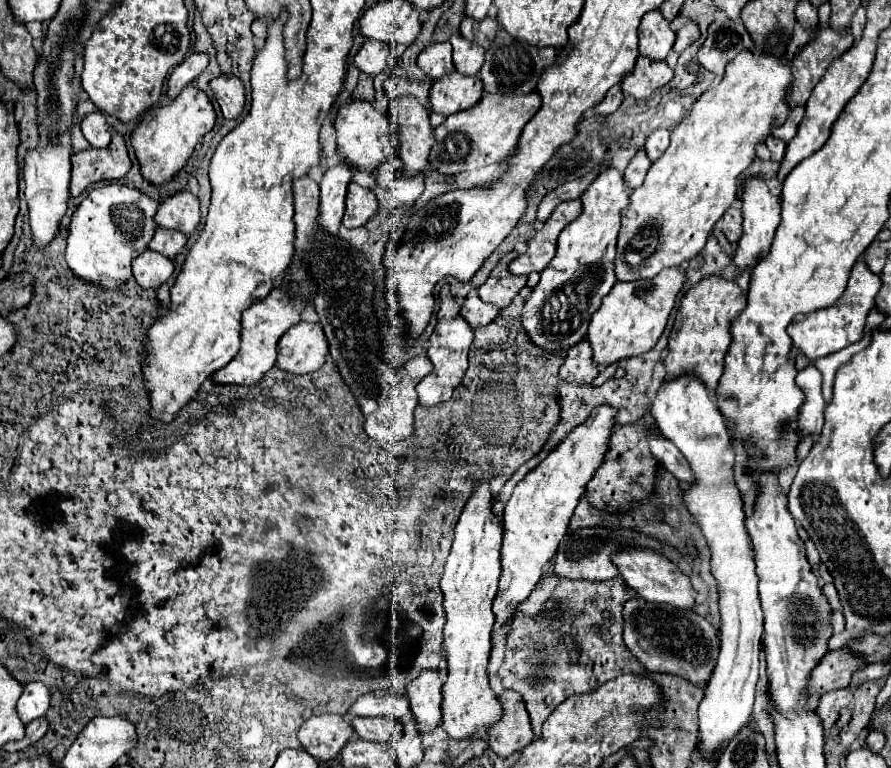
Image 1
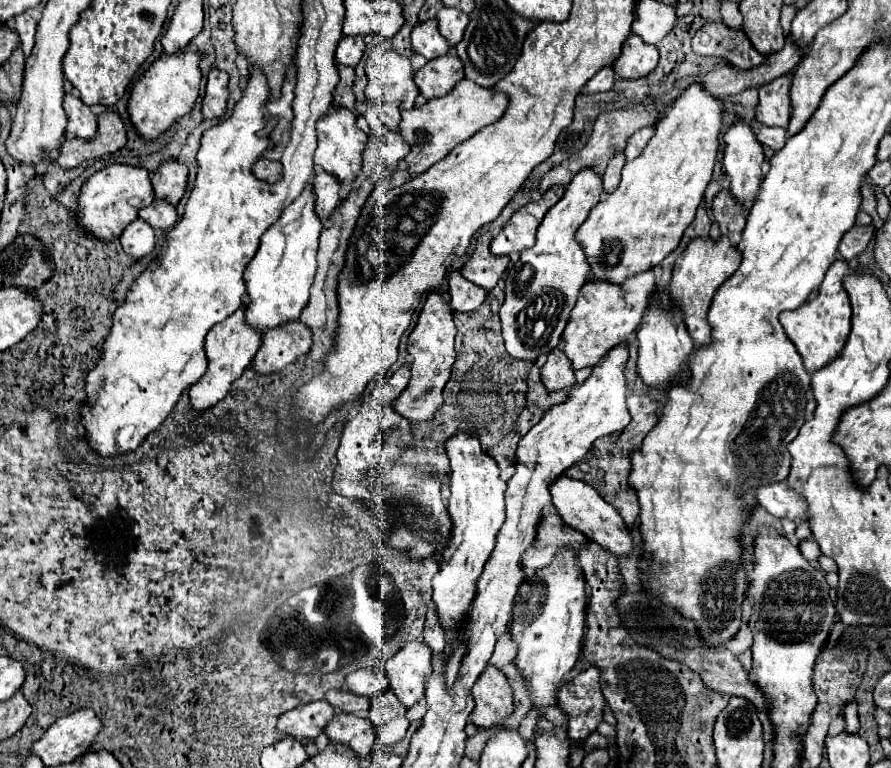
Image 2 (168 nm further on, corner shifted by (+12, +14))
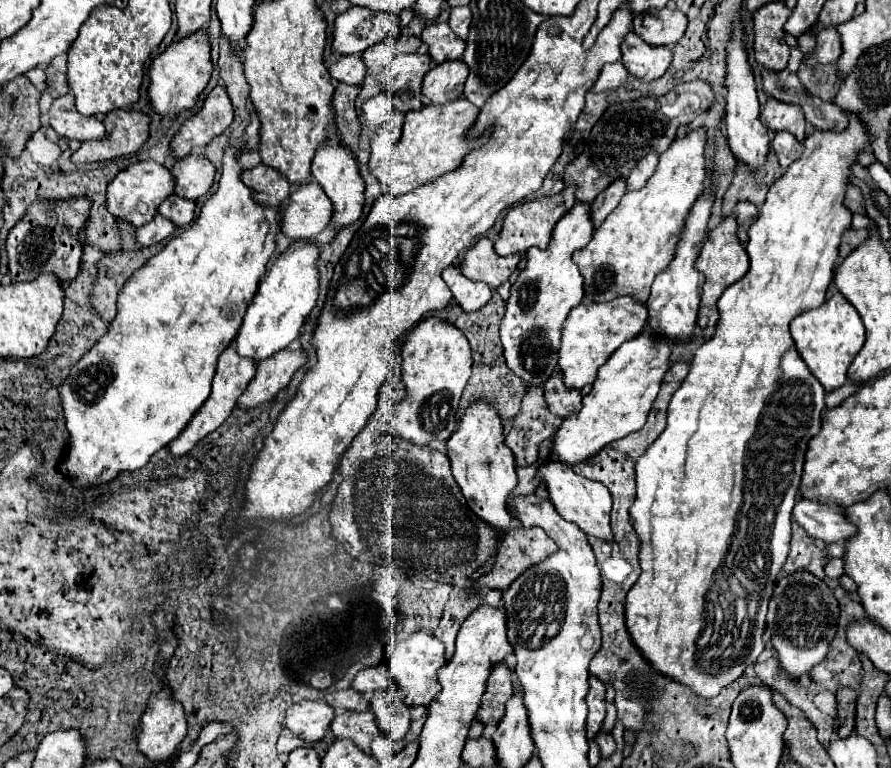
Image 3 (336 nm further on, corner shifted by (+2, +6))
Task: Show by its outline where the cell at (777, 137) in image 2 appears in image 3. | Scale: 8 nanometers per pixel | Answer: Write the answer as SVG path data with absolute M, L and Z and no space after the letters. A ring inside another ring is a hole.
M778 131L772 139L772 147L778 155L778 161L780 165L786 169L790 163L794 163L800 155L802 155L802 149L804 145L800 141L794 141L794 137L786 131Z

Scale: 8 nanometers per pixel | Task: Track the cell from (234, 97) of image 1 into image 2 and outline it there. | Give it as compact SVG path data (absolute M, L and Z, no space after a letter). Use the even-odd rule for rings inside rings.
M212 69L206 83L206 97L202 101L202 113L204 119L222 117L226 111L228 101L228 73L222 73L220 69Z

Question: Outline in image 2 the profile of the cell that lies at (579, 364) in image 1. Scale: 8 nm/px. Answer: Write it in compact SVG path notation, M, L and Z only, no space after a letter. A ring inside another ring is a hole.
M556 347L548 355L548 361L540 369L540 375L542 375L542 383L548 391L560 391L560 389L572 387L576 383L572 363L568 361L566 353L560 347Z

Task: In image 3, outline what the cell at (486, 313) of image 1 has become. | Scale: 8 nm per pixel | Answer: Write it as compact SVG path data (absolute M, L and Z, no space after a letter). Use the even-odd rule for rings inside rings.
M450 265L446 271L442 271L442 277L444 277L446 285L450 287L450 291L454 295L454 301L464 311L476 311L476 309L484 307L488 303L490 295L492 295L488 285L482 285L482 283L466 279L458 271L458 267L454 267L454 265Z

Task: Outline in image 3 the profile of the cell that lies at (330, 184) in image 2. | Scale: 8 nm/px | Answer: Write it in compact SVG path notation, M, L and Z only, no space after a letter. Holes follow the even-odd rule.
M304 185L290 193L288 205L280 211L280 233L288 239L312 239L328 227L332 217L332 203L316 185Z

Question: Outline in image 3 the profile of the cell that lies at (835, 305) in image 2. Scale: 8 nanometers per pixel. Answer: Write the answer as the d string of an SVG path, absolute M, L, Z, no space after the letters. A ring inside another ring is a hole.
M834 293L822 307L810 309L790 323L790 335L794 339L796 351L808 365L812 375L822 383L826 393L842 387L846 383L848 367L854 355L864 345L864 325L858 311L846 301L842 293Z

